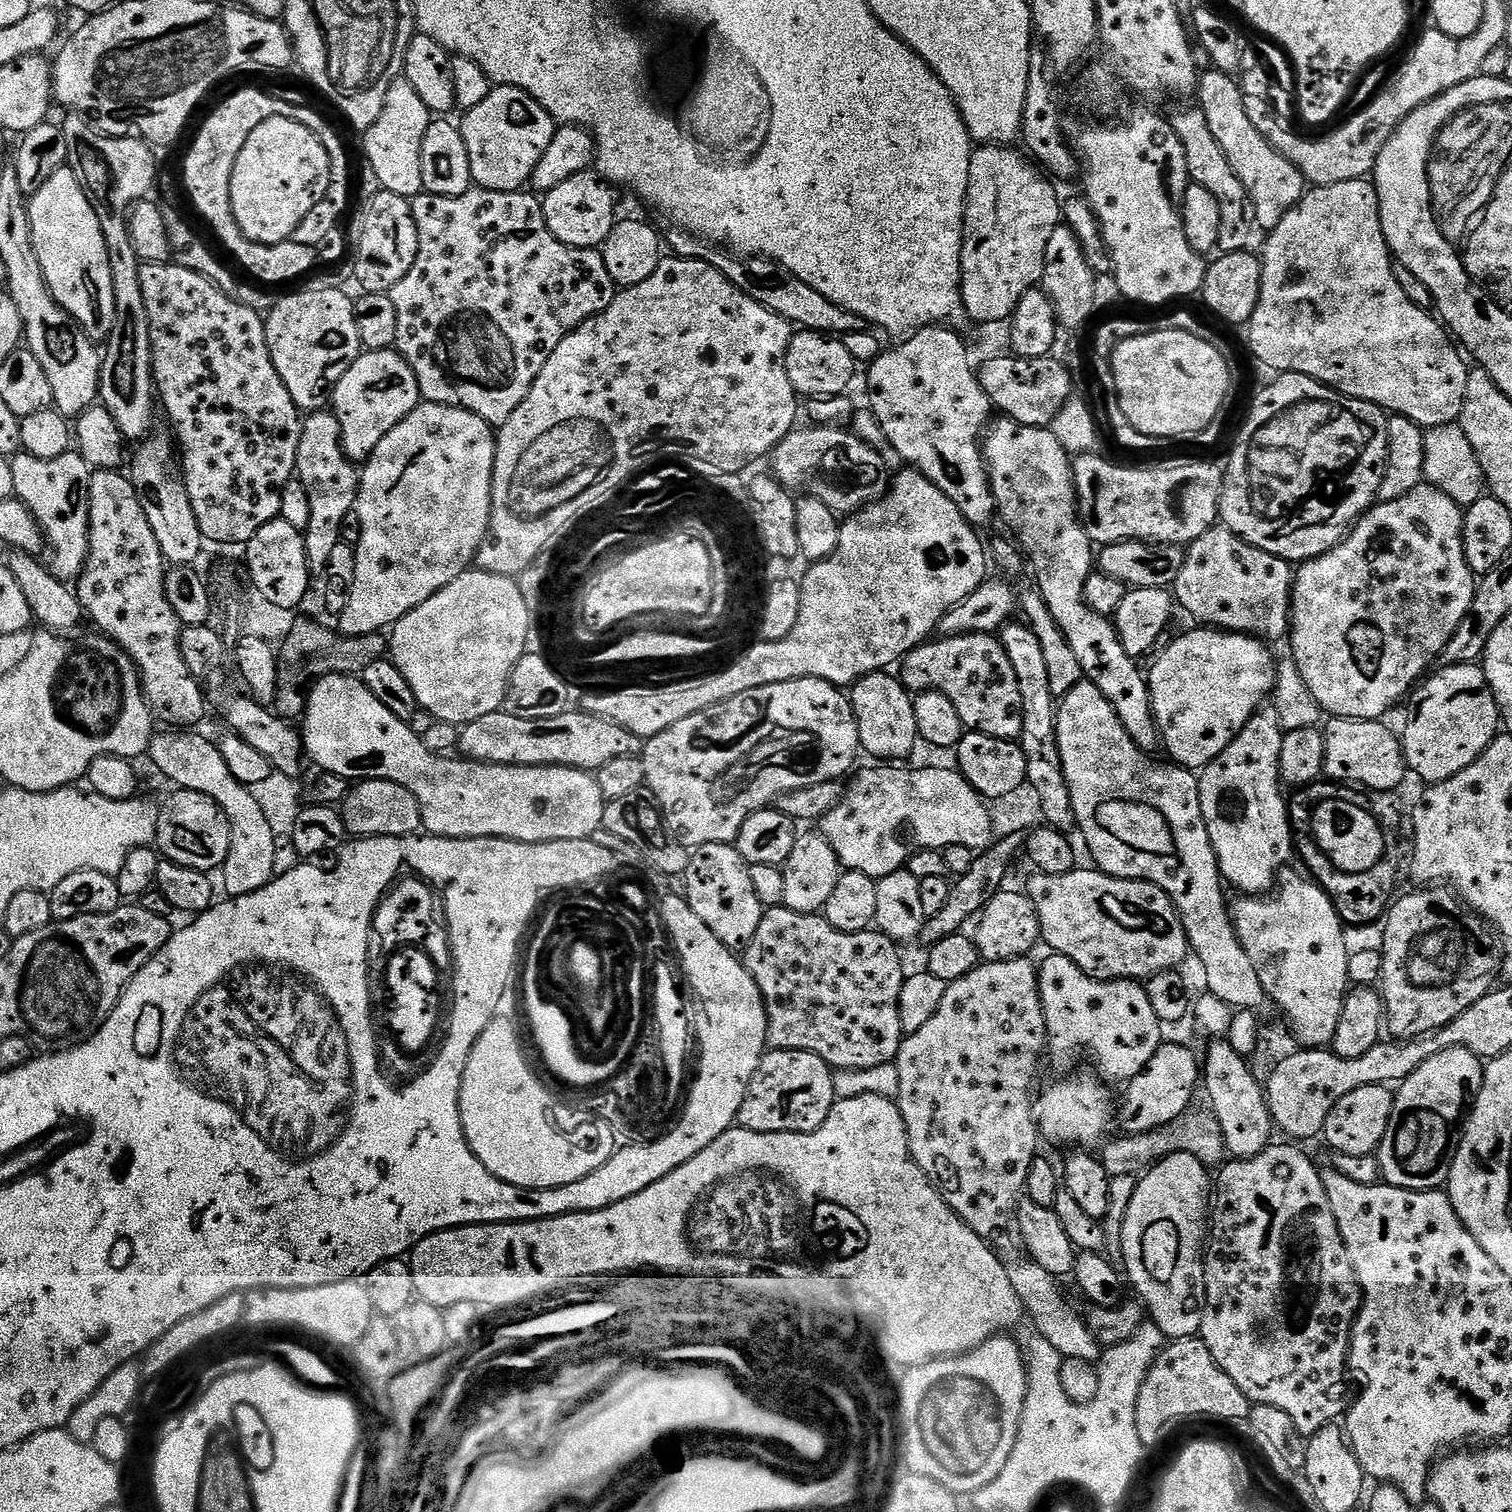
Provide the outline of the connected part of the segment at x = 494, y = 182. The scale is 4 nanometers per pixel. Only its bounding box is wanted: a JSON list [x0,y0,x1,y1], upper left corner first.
[458,84,558,192]

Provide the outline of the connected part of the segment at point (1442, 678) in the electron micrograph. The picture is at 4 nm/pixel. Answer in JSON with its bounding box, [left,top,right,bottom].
[1402,663,1502,785]

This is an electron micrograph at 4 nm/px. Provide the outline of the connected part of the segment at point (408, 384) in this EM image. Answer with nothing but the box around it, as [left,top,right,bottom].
[330,351,422,462]

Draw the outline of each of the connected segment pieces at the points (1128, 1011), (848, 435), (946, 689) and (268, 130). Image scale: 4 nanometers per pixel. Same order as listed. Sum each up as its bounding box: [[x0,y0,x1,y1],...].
[[1038,954,1162,1082],[770,426,890,514],[898,632,1024,741],[230,116,330,244]]

